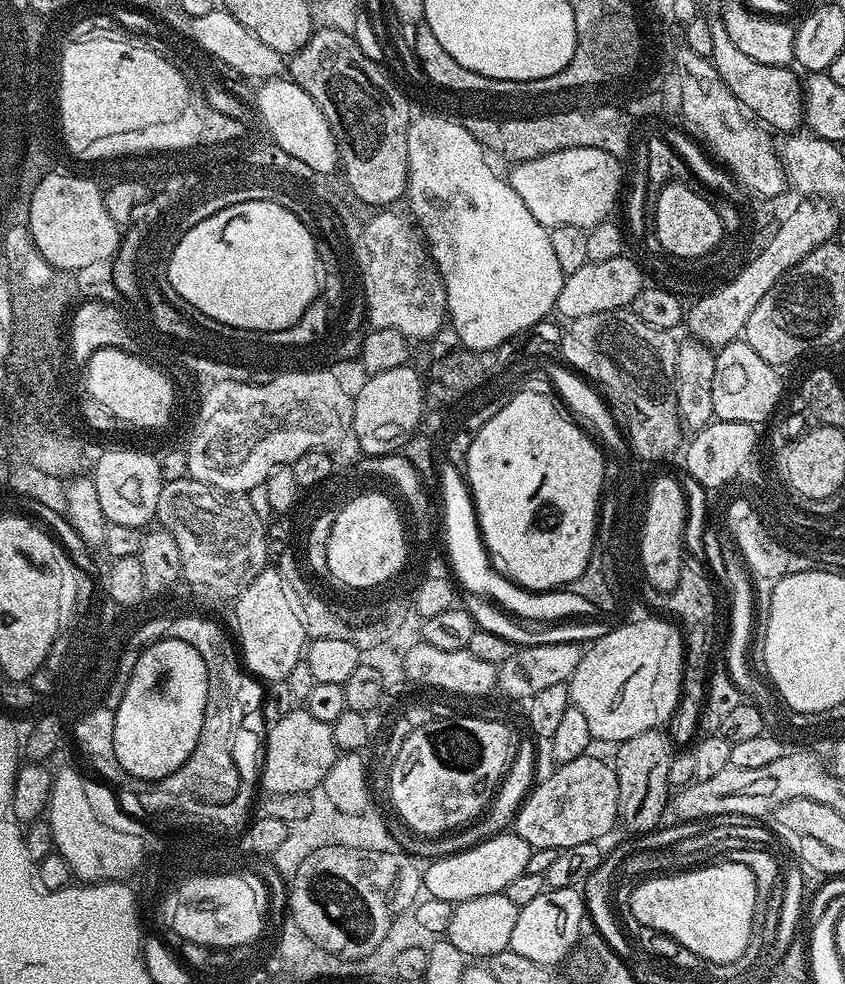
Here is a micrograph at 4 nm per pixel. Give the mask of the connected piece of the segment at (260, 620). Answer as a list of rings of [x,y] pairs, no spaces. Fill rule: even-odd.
[[[266,566],[235,597],[238,652],[249,673],[261,676],[264,682],[287,680],[296,663],[305,655],[306,637],[297,616],[284,601],[279,585],[281,578],[272,566]]]

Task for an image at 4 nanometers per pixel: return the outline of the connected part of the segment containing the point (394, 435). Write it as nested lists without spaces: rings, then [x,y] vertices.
[[[403,364],[394,366],[394,370],[382,370],[371,373],[365,384],[357,392],[354,410],[350,423],[350,436],[356,439],[365,457],[388,456],[399,453],[404,444],[412,437],[408,428],[416,424],[416,416],[420,416],[420,384],[421,373],[412,366]]]

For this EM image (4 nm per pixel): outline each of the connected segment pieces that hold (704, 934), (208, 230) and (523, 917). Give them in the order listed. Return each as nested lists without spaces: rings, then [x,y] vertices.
[[[736,861],[716,864],[696,876],[649,876],[639,881],[630,894],[628,908],[641,929],[666,934],[686,950],[694,950],[694,954],[730,962],[746,944],[753,897],[750,877]]]
[[[238,202],[237,205],[226,206],[226,210],[218,210],[218,214],[210,214],[210,218],[198,222],[190,230],[186,230],[185,236],[173,248],[173,254],[168,264],[167,283],[186,302],[192,300],[194,304],[199,304],[205,312],[220,317],[221,322],[226,326],[234,326],[237,330],[245,328],[255,332],[273,332],[291,328],[304,317],[304,311],[311,306],[312,300],[317,296],[320,276],[314,241],[310,238],[309,232],[305,231],[305,225],[299,218],[290,214],[290,210],[278,206],[278,202]]]
[[[548,888],[538,894],[538,898],[526,902],[526,906],[520,908],[518,922],[514,922],[514,934],[510,934],[509,949],[516,954],[525,955],[531,962],[545,966],[559,965],[579,938],[586,920],[586,900],[584,904],[578,893],[576,888]]]

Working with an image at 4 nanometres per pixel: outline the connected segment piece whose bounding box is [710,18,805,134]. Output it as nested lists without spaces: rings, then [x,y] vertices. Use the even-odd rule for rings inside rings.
[[[713,19],[711,26],[714,50],[710,61],[722,82],[732,91],[734,98],[740,101],[761,125],[769,129],[777,128],[777,133],[780,134],[795,133],[801,127],[799,124],[805,123],[801,77],[796,77],[791,67],[766,66],[762,62],[754,62],[754,58],[746,58],[746,54],[742,54],[742,50],[738,50],[738,46],[730,42],[730,34],[726,34],[723,19]]]

